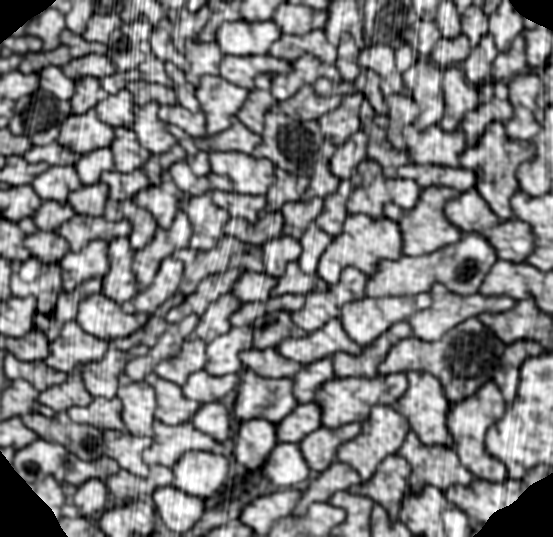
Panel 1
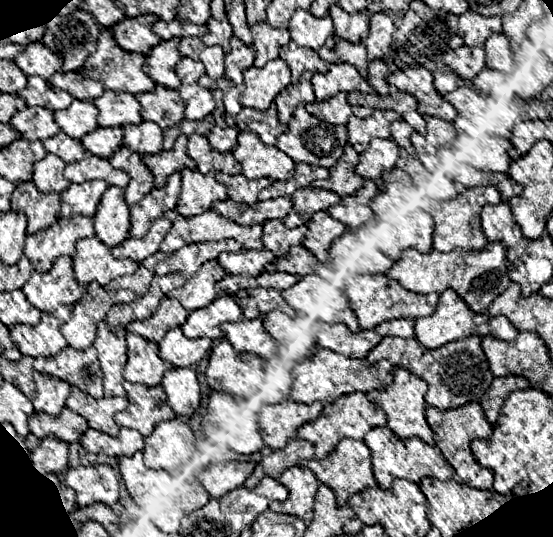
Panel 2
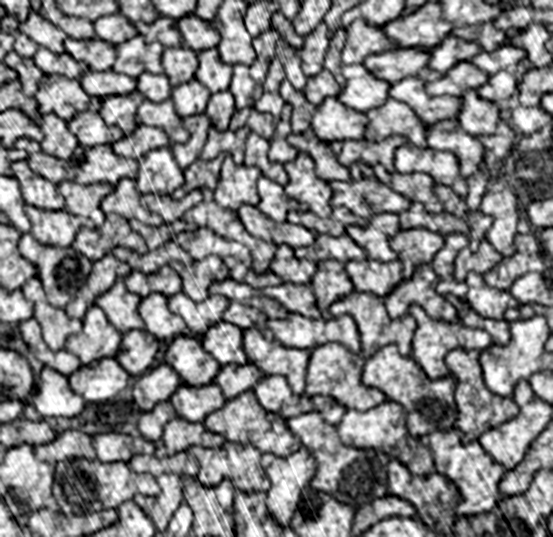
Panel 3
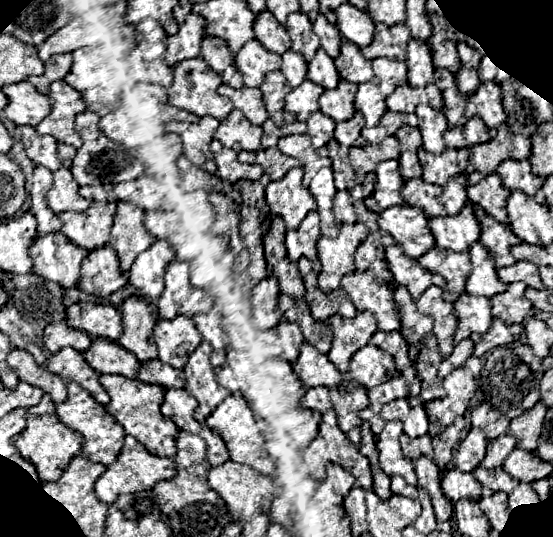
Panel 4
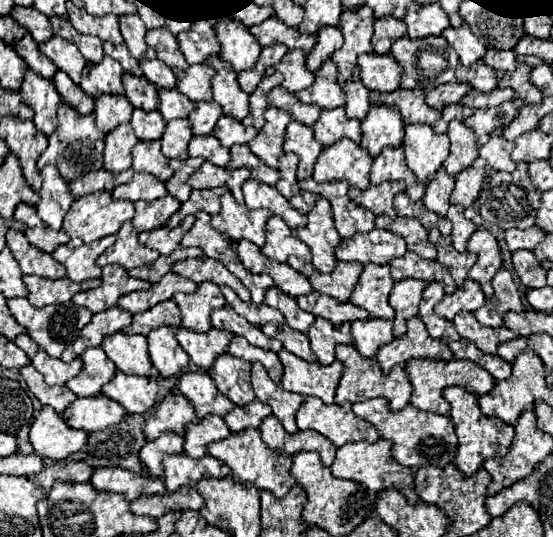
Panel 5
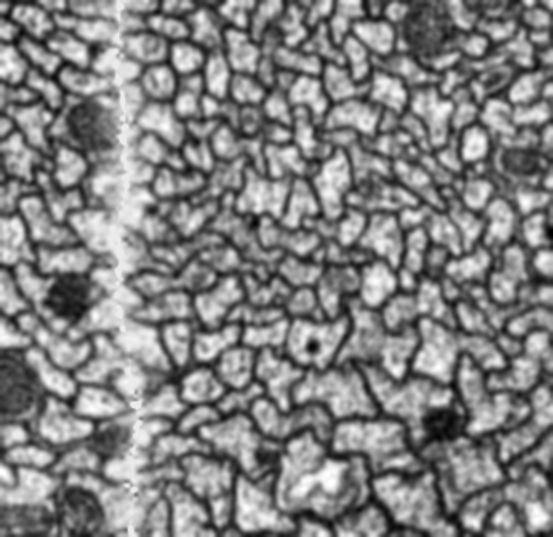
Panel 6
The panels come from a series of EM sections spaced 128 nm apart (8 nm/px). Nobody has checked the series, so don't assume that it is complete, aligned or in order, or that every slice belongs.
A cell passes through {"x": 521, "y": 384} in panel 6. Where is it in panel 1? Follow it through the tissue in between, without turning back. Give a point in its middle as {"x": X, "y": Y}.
{"x": 494, "y": 163}

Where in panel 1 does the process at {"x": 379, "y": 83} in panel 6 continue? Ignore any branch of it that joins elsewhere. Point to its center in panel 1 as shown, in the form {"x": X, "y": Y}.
{"x": 204, "y": 60}

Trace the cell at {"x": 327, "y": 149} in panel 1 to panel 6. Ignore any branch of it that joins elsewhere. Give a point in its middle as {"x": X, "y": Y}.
{"x": 385, "y": 237}

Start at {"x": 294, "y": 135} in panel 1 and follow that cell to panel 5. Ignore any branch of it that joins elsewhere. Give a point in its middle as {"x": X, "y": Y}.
{"x": 379, "y": 247}

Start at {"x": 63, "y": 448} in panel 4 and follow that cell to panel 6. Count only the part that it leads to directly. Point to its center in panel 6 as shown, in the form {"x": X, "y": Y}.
{"x": 191, "y": 524}

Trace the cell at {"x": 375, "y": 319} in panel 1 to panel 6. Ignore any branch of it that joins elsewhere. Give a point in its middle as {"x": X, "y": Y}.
{"x": 342, "y": 389}

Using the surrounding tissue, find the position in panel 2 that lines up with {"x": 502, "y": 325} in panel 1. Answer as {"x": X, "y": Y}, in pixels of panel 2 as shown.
{"x": 495, "y": 353}

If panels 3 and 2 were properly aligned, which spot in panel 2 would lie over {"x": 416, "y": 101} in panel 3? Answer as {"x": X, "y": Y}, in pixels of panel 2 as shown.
{"x": 309, "y": 35}

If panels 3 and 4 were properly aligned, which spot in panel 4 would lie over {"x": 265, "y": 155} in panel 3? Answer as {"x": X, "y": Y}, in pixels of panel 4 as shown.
{"x": 329, "y": 189}

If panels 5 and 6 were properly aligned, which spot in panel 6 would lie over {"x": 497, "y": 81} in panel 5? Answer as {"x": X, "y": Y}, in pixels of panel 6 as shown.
{"x": 489, "y": 45}

